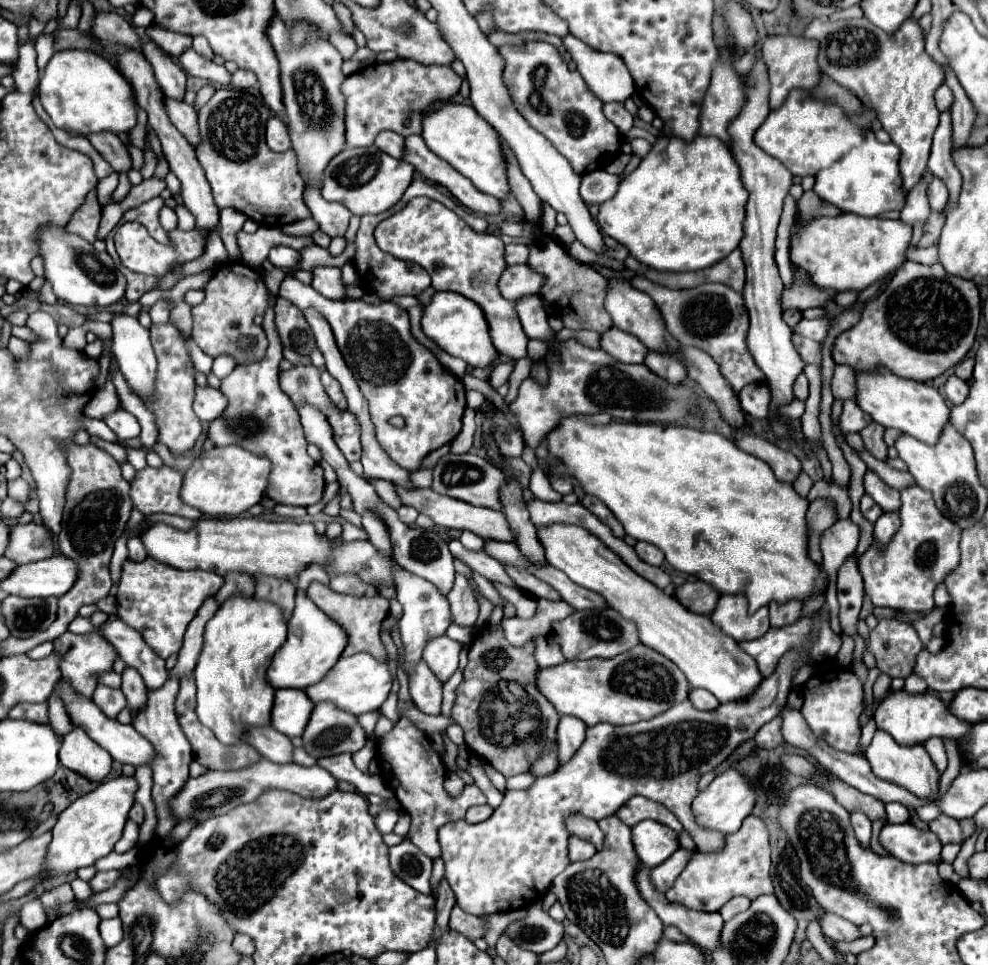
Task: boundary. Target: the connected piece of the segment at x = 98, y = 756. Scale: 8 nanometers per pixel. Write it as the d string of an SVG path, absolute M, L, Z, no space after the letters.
M73 728L69 734L63 736L63 746L59 750L59 762L89 778L91 782L103 782L103 778L111 770L111 754L95 744L81 728Z

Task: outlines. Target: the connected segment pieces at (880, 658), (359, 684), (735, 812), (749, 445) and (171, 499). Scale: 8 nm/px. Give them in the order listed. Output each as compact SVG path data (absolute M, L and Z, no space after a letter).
M879 620L879 624L869 634L869 650L883 674L889 674L891 678L907 678L913 672L915 658L923 650L923 644L911 624L899 620Z
M359 652L353 656L339 658L339 662L329 670L329 674L321 682L309 686L305 692L315 704L329 700L329 702L337 704L341 710L349 710L351 714L359 716L359 714L381 708L381 704L387 700L387 696L391 692L393 678L395 676L391 674L387 662L377 662L371 654Z
M727 768L725 772L717 774L715 780L703 792L699 792L699 796L693 800L695 820L705 828L729 834L739 830L741 822L751 814L755 800L757 800L757 792L751 788L749 778L741 776L735 768Z
M745 434L737 442L737 446L741 450L765 460L771 466L771 470L779 482L793 484L797 480L797 476L801 474L801 462L791 452L777 448L775 444L767 442L765 438L759 438L755 434Z
M147 466L139 470L131 480L131 490L129 490L133 508L139 510L143 516L165 512L165 514L185 516L191 520L201 518L201 514L195 508L187 506L179 498L181 480L183 474L169 466L161 466L161 468Z

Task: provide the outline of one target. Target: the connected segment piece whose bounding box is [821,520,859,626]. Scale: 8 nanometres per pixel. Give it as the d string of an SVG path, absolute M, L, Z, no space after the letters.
M837 520L829 530L821 534L823 570L828 576L825 608L830 614L831 623L839 623L839 603L837 599L837 570L855 552L859 542L859 526L851 520Z

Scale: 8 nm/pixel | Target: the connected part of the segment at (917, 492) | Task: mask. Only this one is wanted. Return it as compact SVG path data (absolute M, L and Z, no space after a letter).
M909 486L901 490L901 528L897 534L885 544L885 550L879 546L877 540L871 542L871 546L859 556L859 568L865 580L865 594L873 602L873 606L887 606L895 610L913 610L913 612L927 612L935 608L933 592L937 584L941 584L957 566L959 566L959 540L961 540L961 528L945 518L941 510L937 510L931 494L923 490L921 486Z

